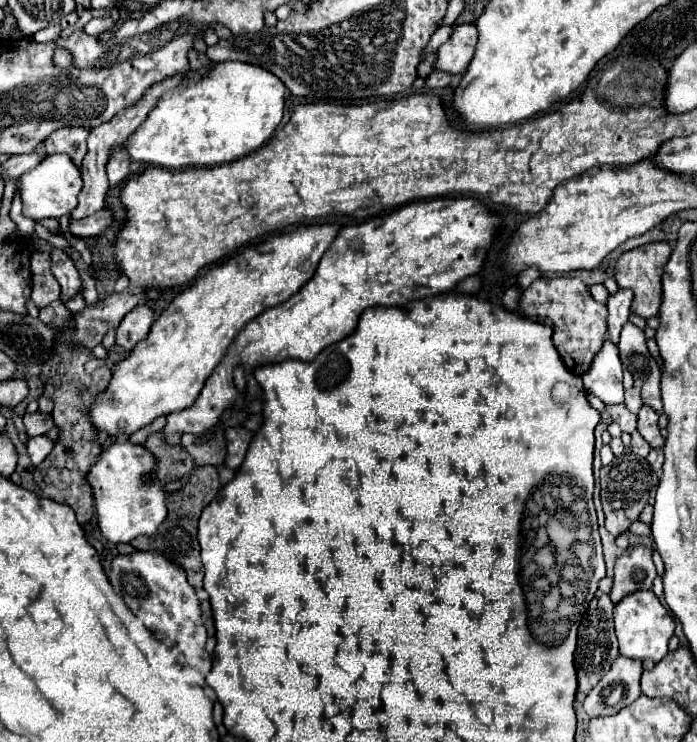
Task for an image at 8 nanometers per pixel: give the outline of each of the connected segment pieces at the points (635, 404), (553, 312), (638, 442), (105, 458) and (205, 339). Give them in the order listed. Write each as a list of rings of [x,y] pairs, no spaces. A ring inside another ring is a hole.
[[[633,386],[633,388],[629,388],[629,390],[625,390],[625,402],[623,402],[625,406],[627,406],[627,410],[631,410],[633,414],[637,414],[637,410],[643,406],[643,400],[641,400],[641,392]]]
[[[537,278],[529,288],[523,290],[517,310],[523,316],[553,324],[553,344],[573,374],[583,376],[589,370],[601,342],[605,340],[607,306],[593,300],[589,288],[579,278]]]
[[[637,430],[635,432],[631,432],[631,452],[633,454],[637,454],[637,456],[647,456],[649,454],[649,450],[651,450],[651,446],[637,434]]]
[[[121,438],[105,448],[89,468],[87,482],[93,488],[99,528],[109,542],[131,542],[141,534],[151,536],[165,520],[165,490],[155,480],[149,480],[155,472],[155,464],[155,456],[145,446],[133,444],[129,438]]]
[[[311,224],[311,226],[297,226],[297,228],[295,228],[295,230],[291,230],[291,232],[283,232],[283,234],[277,234],[277,236],[271,236],[271,238],[267,238],[267,240],[263,240],[263,242],[259,242],[259,244],[255,244],[255,246],[249,246],[249,248],[245,248],[243,252],[239,252],[239,254],[235,254],[233,258],[229,258],[229,260],[225,260],[225,262],[223,262],[221,266],[215,266],[215,268],[211,268],[211,270],[209,270],[207,274],[203,274],[203,276],[199,276],[199,278],[197,278],[197,280],[195,280],[195,282],[193,282],[193,284],[191,284],[189,288],[185,288],[185,292],[181,292],[181,294],[179,294],[179,296],[177,296],[177,298],[175,298],[175,300],[171,302],[171,306],[169,306],[169,308],[167,308],[167,310],[165,310],[165,312],[163,312],[163,314],[161,314],[161,316],[157,318],[157,322],[155,322],[155,324],[151,326],[151,332],[149,332],[149,336],[147,336],[145,340],[141,340],[141,342],[139,342],[139,344],[137,344],[137,346],[133,348],[133,352],[131,352],[131,354],[129,354],[129,356],[127,356],[125,360],[121,360],[121,362],[119,362],[117,366],[115,366],[115,372],[113,372],[113,378],[111,378],[111,384],[109,384],[109,390],[107,390],[105,394],[99,394],[99,396],[95,398],[95,402],[93,402],[93,410],[91,410],[91,422],[93,422],[93,426],[97,426],[97,430],[101,430],[101,432],[107,432],[107,434],[111,434],[111,436],[131,436],[131,434],[133,434],[135,430],[139,430],[139,428],[143,428],[145,424],[149,424],[149,422],[153,422],[153,420],[155,420],[157,416],[161,416],[161,414],[171,414],[173,410],[181,410],[181,408],[185,408],[185,406],[189,406],[189,404],[193,404],[193,402],[195,402],[195,398],[199,396],[199,392],[201,392],[201,388],[203,388],[203,384],[205,384],[205,378],[209,378],[209,374],[213,372],[213,368],[217,366],[217,362],[221,362],[221,358],[223,358],[223,354],[225,354],[225,350],[227,350],[227,348],[231,346],[231,342],[233,342],[233,338],[237,336],[237,332],[239,332],[239,330],[241,330],[241,328],[243,328],[243,326],[245,326],[245,324],[247,324],[249,320],[253,320],[255,316],[259,316],[261,312],[265,312],[267,308],[273,308],[273,306],[277,306],[277,304],[281,304],[281,302],[285,302],[285,300],[289,300],[289,298],[291,298],[293,294],[297,294],[297,290],[299,290],[299,288],[301,288],[301,286],[303,286],[303,284],[305,284],[305,282],[307,282],[307,280],[309,280],[309,278],[311,278],[311,276],[315,274],[315,270],[313,270],[313,268],[317,268],[317,264],[319,264],[319,260],[321,260],[321,256],[323,256],[323,254],[325,254],[325,250],[327,250],[327,248],[331,246],[329,242],[333,242],[333,240],[337,238],[337,234],[339,234],[339,230],[341,230],[341,226],[337,226],[337,224]],[[303,260],[309,260],[309,262],[311,262],[311,266],[313,266],[313,268],[311,268],[309,272],[301,272],[301,270],[299,270],[299,264],[301,264]]]

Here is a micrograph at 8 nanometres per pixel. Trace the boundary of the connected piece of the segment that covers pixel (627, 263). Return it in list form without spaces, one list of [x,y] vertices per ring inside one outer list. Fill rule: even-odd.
[[[653,242],[653,244],[645,244],[645,246],[639,246],[635,250],[621,254],[615,262],[615,280],[619,288],[633,290],[635,296],[633,296],[631,310],[641,318],[657,316],[657,310],[661,306],[659,302],[661,300],[661,270],[665,262],[669,260],[669,254],[671,254],[671,246],[667,242]]]

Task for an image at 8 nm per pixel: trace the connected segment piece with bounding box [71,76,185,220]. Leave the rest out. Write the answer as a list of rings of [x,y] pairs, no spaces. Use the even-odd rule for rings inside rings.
[[[173,76],[173,78],[167,78],[167,82],[161,82],[153,88],[149,88],[149,94],[145,94],[145,98],[141,102],[137,102],[137,106],[129,106],[129,110],[121,110],[121,114],[117,114],[117,118],[113,118],[111,122],[105,122],[97,128],[91,130],[89,138],[87,138],[87,154],[85,154],[85,160],[83,160],[83,166],[81,166],[81,178],[83,178],[83,188],[81,188],[81,196],[79,196],[79,204],[77,208],[71,212],[71,220],[81,220],[97,210],[101,210],[105,206],[105,192],[109,188],[109,180],[107,180],[107,174],[105,174],[105,164],[111,156],[111,150],[113,146],[117,146],[119,142],[127,140],[135,130],[137,126],[147,118],[149,110],[153,110],[153,106],[157,104],[157,98],[161,98],[163,92],[179,86],[179,82],[183,80],[185,76]]]

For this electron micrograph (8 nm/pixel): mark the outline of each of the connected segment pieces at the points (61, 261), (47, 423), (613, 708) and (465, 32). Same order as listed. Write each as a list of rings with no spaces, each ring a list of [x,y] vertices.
[[[53,248],[51,252],[51,270],[61,284],[61,302],[67,302],[71,296],[77,294],[81,286],[81,276],[71,258],[59,248]]]
[[[43,412],[25,414],[25,416],[23,416],[23,424],[25,424],[29,436],[41,436],[41,434],[47,434],[47,432],[55,426],[51,414],[43,414]]]
[[[619,656],[605,678],[587,694],[583,702],[583,710],[589,716],[613,716],[631,702],[635,702],[641,694],[639,678],[641,678],[641,660]]]
[[[459,24],[453,36],[443,46],[439,46],[439,58],[435,66],[441,66],[441,70],[449,70],[453,74],[465,70],[475,54],[477,34],[479,32],[475,24]]]

